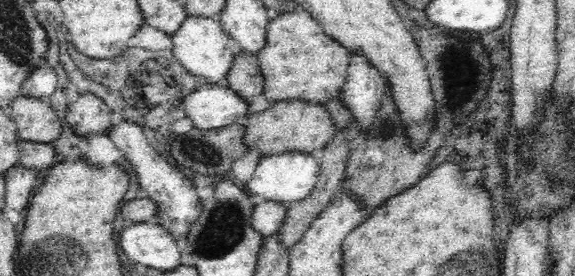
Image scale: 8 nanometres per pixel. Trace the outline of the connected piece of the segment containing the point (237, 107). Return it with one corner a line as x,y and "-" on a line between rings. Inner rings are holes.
226,82
201,85
183,99
184,113
197,129
216,130
247,116
248,103

